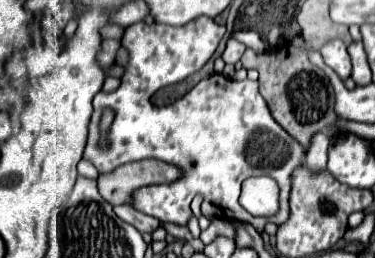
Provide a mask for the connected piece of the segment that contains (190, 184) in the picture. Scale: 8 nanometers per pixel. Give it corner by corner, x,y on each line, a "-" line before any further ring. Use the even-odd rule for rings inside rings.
198,17
184,25
184,27
170,27
170,25
148,25
144,21
130,25
124,31
122,37
122,47
128,49
130,53
130,61
126,65
126,73
120,79
120,87
112,93
98,93
94,97
94,113
92,113
92,121
88,125
88,141
84,147
84,157
94,163
94,167
98,169
98,173
112,173
116,167
130,163
130,161
140,161
140,159
150,159
156,157
160,161
178,165
180,169
186,171
186,175
176,181
176,183
164,183
164,185
148,185
142,187
138,191
134,191
132,195
132,207
144,215
156,217
160,223
174,223
174,225
186,225
190,219
190,201
194,195
202,195
204,203
202,203
202,213
204,217
212,219
222,217
222,219
236,219
236,221
244,221
244,223
252,223
258,231
264,231
266,223
276,223
282,225
288,219
288,193
290,193
290,173
296,165
304,163
304,147
294,141
272,117
270,117
270,109
266,105
266,101
262,99
262,95
258,93
258,81
234,81
228,79
223,74
214,73
214,75
203,79
194,85
182,99
178,99
172,105
166,107
154,107
150,103
150,97
168,85
180,83
186,77
190,77
192,73
196,73
198,69
202,69
208,59
214,55
222,35
226,33
226,27
220,25
210,17
-
104,107
112,107
116,111
114,123
110,127
110,147
108,151
98,147
98,139
100,139
100,131
98,131
98,123
100,123
100,115
-
252,175
268,175
272,179
276,179
278,187
280,187
280,209
276,215
272,217
252,217
240,203
240,187
242,181
252,177

